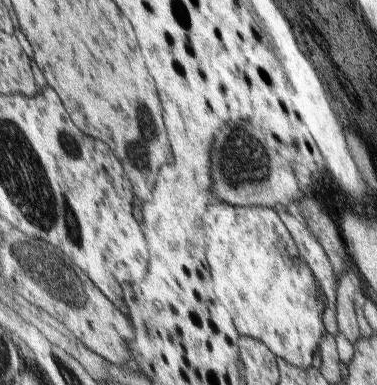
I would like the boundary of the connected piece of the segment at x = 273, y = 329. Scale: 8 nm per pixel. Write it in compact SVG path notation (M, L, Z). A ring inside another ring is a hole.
M221 201L212 202L203 215L203 232L205 233L205 244L207 250L205 256L207 264L211 271L212 285L218 301L224 306L224 309L231 315L234 327L237 328L239 335L251 337L262 342L276 357L282 358L285 362L292 363L298 369L308 369L312 366L314 354L321 349L323 338L328 335L324 322L325 302L321 300L321 292L317 285L317 280L310 271L310 268L303 262L301 252L297 250L297 244L292 234L280 218L280 213L272 207L246 206L242 207Z

